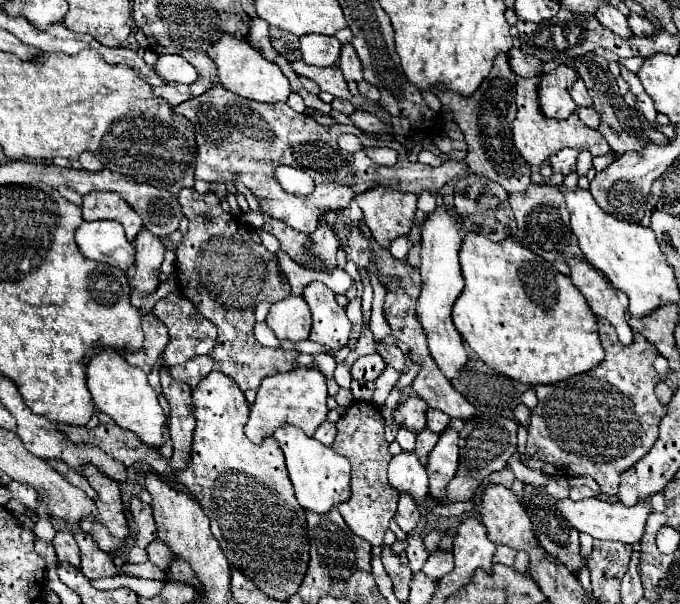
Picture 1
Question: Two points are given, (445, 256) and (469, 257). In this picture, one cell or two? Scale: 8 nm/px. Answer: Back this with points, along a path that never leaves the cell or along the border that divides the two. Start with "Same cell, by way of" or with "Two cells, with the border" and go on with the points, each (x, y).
Two cells, with the border (463, 240), (459, 252), (459, 262), (465, 281), (465, 289), (452, 309), (452, 321), (462, 337)

